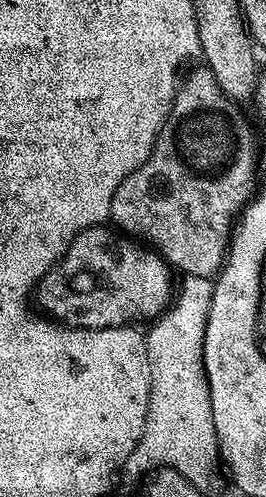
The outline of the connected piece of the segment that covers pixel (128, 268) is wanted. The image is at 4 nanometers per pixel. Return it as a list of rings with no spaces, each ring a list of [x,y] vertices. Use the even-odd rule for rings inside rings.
[[[102,225],[82,230],[55,269],[39,281],[38,309],[64,327],[100,330],[146,323],[158,318],[173,301],[173,270],[162,254],[107,229]]]

